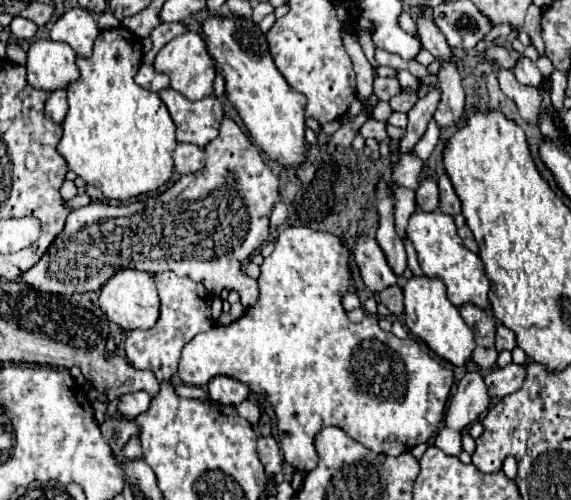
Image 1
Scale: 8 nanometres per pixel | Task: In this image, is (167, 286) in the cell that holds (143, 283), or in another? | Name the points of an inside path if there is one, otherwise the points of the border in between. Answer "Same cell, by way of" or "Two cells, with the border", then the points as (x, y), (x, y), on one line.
Two cells, with the border (130, 331), (137, 330), (141, 332), (149, 330), (158, 321), (161, 302), (153, 275)

